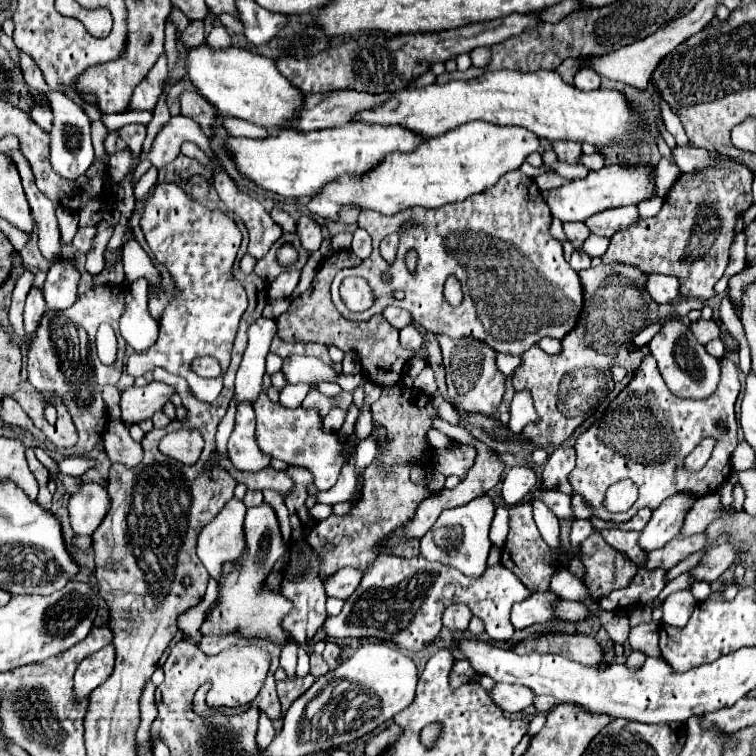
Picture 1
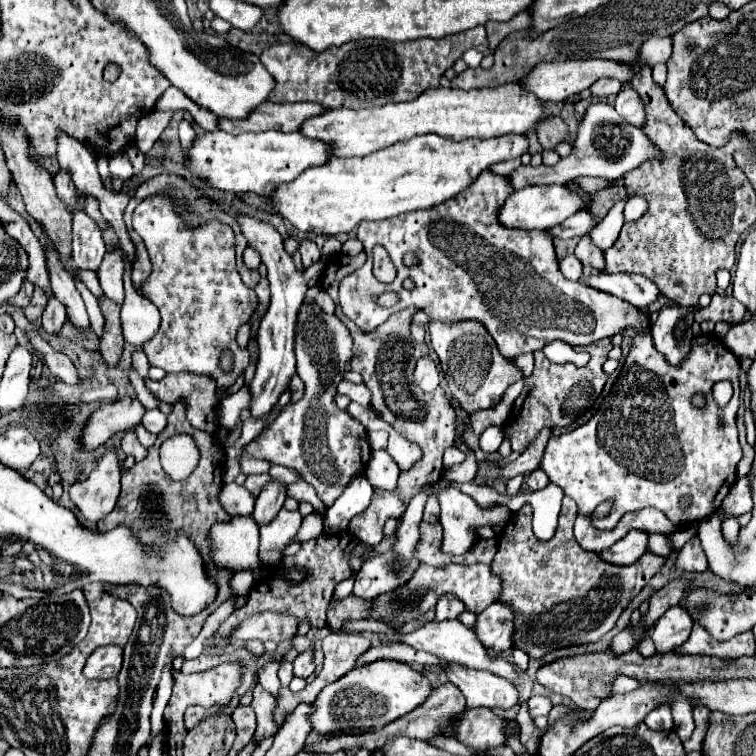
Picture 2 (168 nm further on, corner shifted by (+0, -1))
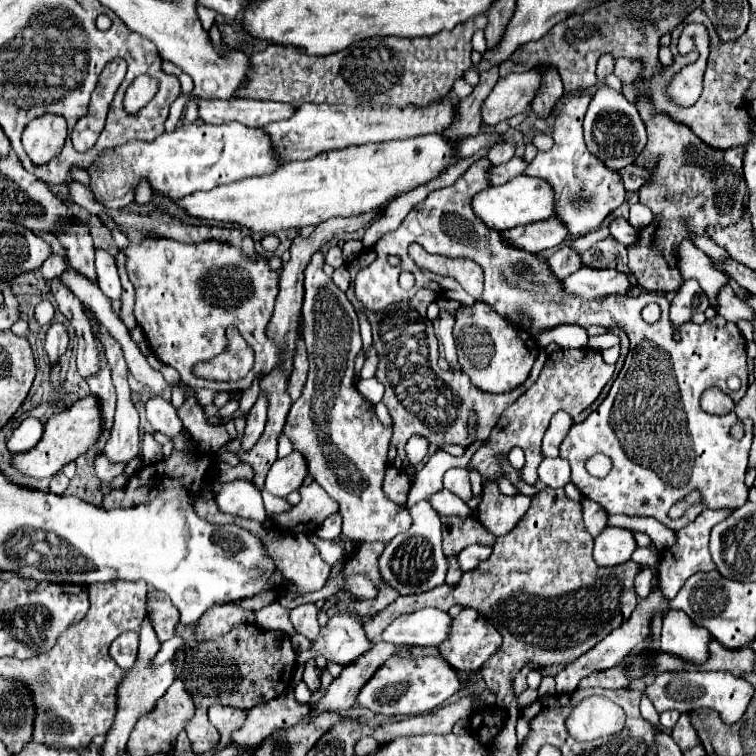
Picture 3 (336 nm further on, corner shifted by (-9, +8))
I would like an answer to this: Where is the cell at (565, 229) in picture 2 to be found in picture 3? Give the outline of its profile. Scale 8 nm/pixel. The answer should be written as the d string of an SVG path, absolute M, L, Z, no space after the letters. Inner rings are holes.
M551 217L545 221L513 227L509 231L503 231L503 235L505 235L505 241L509 241L515 247L541 253L545 249L551 249L563 243L569 231L567 231L567 225L559 217Z

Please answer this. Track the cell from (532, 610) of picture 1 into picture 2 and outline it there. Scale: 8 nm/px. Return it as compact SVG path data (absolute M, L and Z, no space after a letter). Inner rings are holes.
M490 604L484 612L476 616L472 630L476 630L478 640L484 648L500 654L510 648L510 638L514 632L512 626L514 610L506 604Z

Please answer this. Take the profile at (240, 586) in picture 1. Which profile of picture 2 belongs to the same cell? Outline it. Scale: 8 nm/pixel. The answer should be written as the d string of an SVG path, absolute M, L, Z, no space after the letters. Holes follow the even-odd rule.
M270 480L260 490L260 494L256 498L256 508L254 508L254 514L252 514L252 518L256 520L256 524L258 526L268 524L278 514L278 510L282 508L286 496L288 496L286 494L286 484L278 482L278 480Z

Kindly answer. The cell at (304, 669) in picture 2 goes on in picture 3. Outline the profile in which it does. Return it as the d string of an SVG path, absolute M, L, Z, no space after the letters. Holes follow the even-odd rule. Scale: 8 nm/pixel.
M309 659L309 661L305 663L303 681L309 685L311 693L315 693L315 691L321 689L321 681L319 681L319 677L321 677L321 671L319 671L319 667L315 665L315 659Z

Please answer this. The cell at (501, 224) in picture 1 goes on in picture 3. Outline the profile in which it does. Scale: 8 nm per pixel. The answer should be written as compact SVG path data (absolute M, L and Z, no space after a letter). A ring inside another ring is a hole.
M487 157L477 159L453 185L437 189L433 193L427 195L425 201L417 203L411 213L403 219L403 223L383 235L377 243L375 243L375 253L377 259L367 265L365 269L361 269L355 277L355 295L361 301L361 305L371 311L371 313L379 313L383 309L387 309L389 305L397 305L397 303L405 303L409 301L419 289L431 289L435 295L439 295L441 299L455 299L461 305L469 305L475 303L475 299L471 295L467 295L467 291L451 277L443 277L443 275L435 275L429 271L421 271L407 255L407 247L411 243L419 243L423 245L427 251L431 253L439 253L447 259L471 259L475 263L479 263L483 267L485 273L485 289L481 295L481 301L489 303L493 309L497 309L499 315L503 315L511 325L525 329L533 339L537 339L537 335L541 331L553 329L557 325L579 325L583 329L589 329L593 325L603 325L603 327L619 327L627 333L629 341L631 341L631 351L625 359L623 369L619 371L617 379L611 385L609 395L605 397L605 401L581 423L575 423L567 437L561 443L559 449L559 457L567 459L571 463L571 483L591 501L597 501L601 507L605 507L605 511L609 515L621 513L621 515L641 515L641 517L655 517L657 521L661 521L663 525L679 531L685 525L689 525L691 521L695 521L695 517L707 507L707 509L723 509L723 507L741 507L747 501L747 487L743 483L745 471L747 471L747 457L749 457L749 447L751 447L751 439L753 439L753 423L751 419L743 419L743 429L747 427L745 435L741 441L733 439L730 435L731 425L739 419L735 412L727 413L726 415L716 416L709 415L701 409L699 405L699 397L707 387L719 387L721 391L725 391L735 403L745 396L745 391L748 388L748 366L747 355L745 355L745 339L741 335L741 331L737 329L735 323L729 323L725 319L721 319L719 315L715 319L707 319L703 325L697 323L685 323L685 327L679 329L681 339L675 341L673 339L673 325L669 323L669 301L659 295L659 293L649 293L649 295L605 295L599 299L583 299L577 295L571 295L569 291L565 291L563 281L559 277L555 277L549 269L549 263L545 257L537 255L537 253L529 253L525 249L519 249L515 245L509 245L501 231L495 231L491 227L485 227L485 223L481 219L477 219L471 201L477 195L477 191L483 191L487 187L491 187L489 183L489 169L491 169L491 161ZM387 255L397 255L401 259L399 267L391 267L387 263ZM401 271L411 271L415 275L415 287L411 291L403 291L399 287L399 273ZM649 303L657 303L661 307L661 319L657 323L647 323L641 317L641 309ZM521 317L529 319L529 325L525 327L521 323ZM715 371L715 373L713 373ZM731 375L737 375L741 379L741 387L737 391L731 391L727 387L727 379ZM727 425L727 427L725 427ZM595 453L605 453L607 457L611 457L613 461L613 469L607 477L597 479L591 477L585 469L585 463L589 457L593 457ZM691 489L699 489L703 493L703 505L699 507L691 507L681 519L671 519L669 517L669 509L673 503L677 503L681 497L685 497Z

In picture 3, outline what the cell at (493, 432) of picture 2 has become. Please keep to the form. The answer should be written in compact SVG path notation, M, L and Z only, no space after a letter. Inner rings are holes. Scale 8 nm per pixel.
M476 441L467 448L467 453L463 457L453 457L445 451L437 451L435 455L429 457L425 467L417 471L413 485L407 495L407 504L405 509L411 508L417 501L427 499L429 496L441 491L441 479L443 473L451 467L467 467L475 451L484 445L486 441Z

